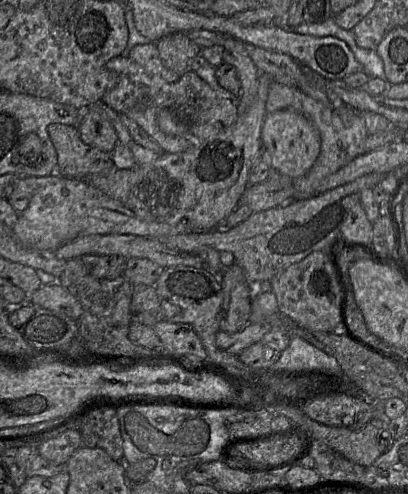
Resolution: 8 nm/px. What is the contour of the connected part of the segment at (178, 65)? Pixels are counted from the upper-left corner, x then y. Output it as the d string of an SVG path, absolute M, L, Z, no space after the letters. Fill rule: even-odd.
M184 32L166 35L156 41L156 46L163 64L179 75L189 70L191 61L201 49Z

